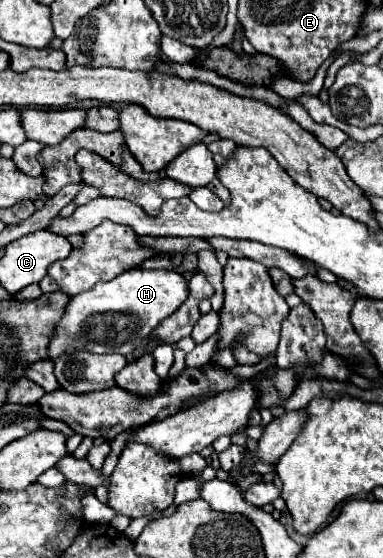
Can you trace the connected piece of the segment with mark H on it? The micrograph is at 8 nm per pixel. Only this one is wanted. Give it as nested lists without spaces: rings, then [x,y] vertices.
[[[131,269],[131,271],[125,271],[111,281],[97,283],[93,289],[71,297],[71,301],[65,307],[65,313],[63,313],[61,321],[55,327],[53,339],[49,343],[49,357],[57,359],[59,355],[71,353],[71,351],[77,351],[77,349],[99,353],[99,355],[121,353],[121,355],[127,357],[185,299],[187,299],[187,281],[177,271],[165,271],[165,269],[153,269],[153,271],[151,269]]]

